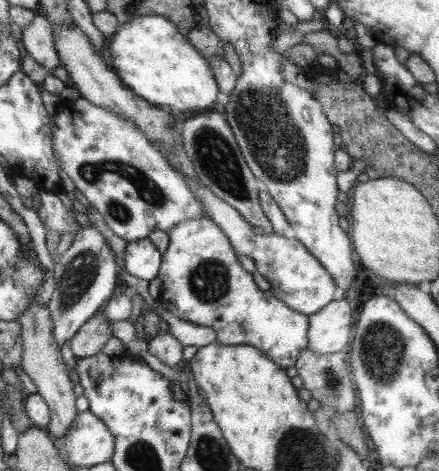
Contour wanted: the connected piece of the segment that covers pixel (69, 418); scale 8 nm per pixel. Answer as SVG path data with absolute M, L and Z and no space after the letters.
M39 297L31 300L29 309L18 317L22 328L23 355L21 358L22 369L28 374L30 379L36 384L37 394L45 399L49 405L52 421L46 427L48 433L54 437L64 437L68 427L72 425L74 419L77 419L79 411L76 410L76 395L72 391L72 381L68 377L68 369L62 361L62 355L58 351L58 343L54 339L54 321L50 319L48 307L38 304Z

